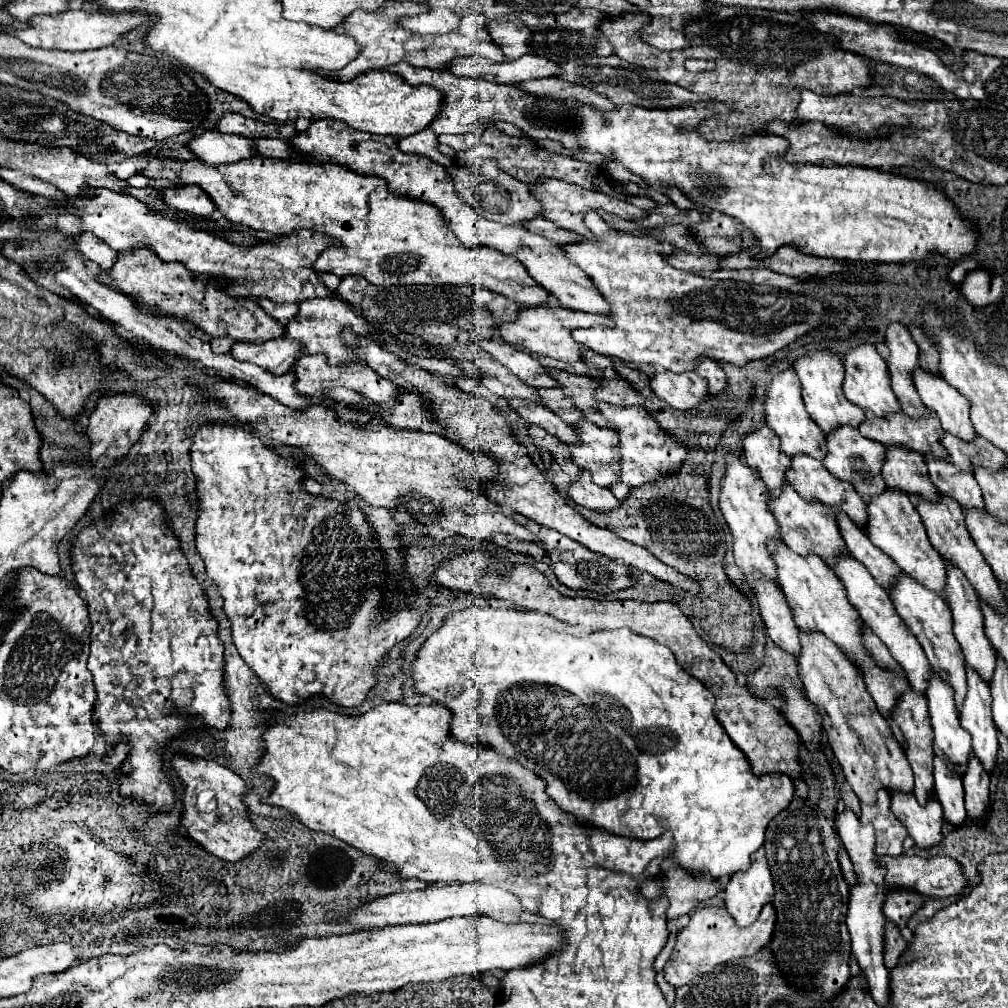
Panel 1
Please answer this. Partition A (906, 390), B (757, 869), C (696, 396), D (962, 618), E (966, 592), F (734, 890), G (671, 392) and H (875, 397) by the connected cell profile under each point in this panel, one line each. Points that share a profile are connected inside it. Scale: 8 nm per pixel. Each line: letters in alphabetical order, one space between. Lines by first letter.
A
B F
C G
D E
H

